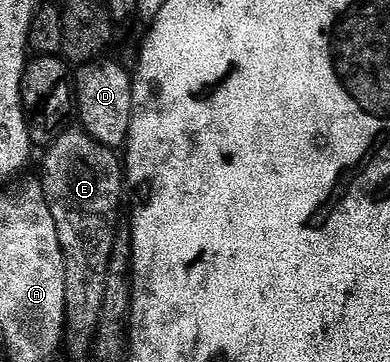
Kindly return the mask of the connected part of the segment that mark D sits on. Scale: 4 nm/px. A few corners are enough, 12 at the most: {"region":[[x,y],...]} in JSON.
{"region":[[89,62],[74,76],[79,127],[120,150],[132,121],[132,76]]}

